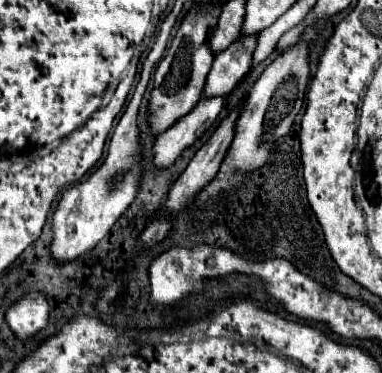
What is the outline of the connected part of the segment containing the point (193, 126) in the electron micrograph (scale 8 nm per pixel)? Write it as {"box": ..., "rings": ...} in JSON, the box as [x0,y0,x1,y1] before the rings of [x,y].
{"box":[153,95,225,167],"rings":[[[219,95],[201,99],[187,115],[183,115],[175,125],[171,125],[165,133],[161,133],[153,147],[155,165],[157,167],[173,165],[175,159],[179,159],[181,153],[215,123],[223,105],[225,99]]]}

